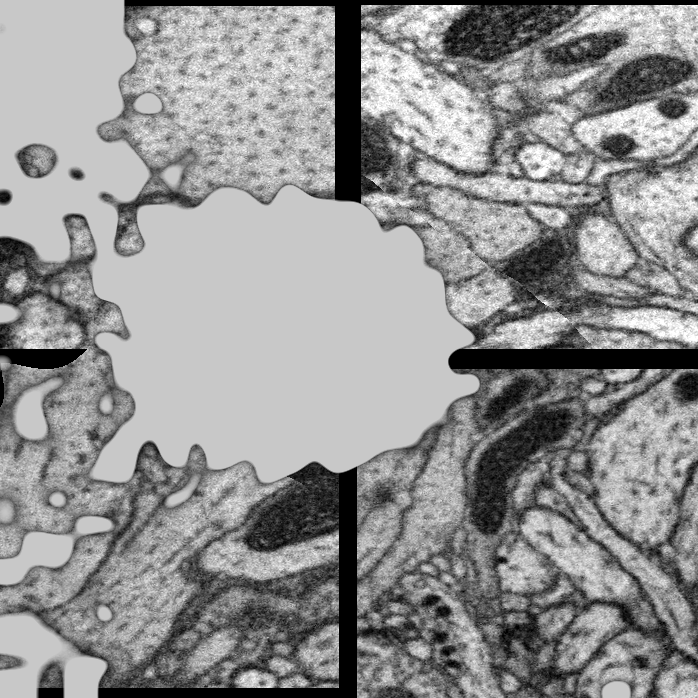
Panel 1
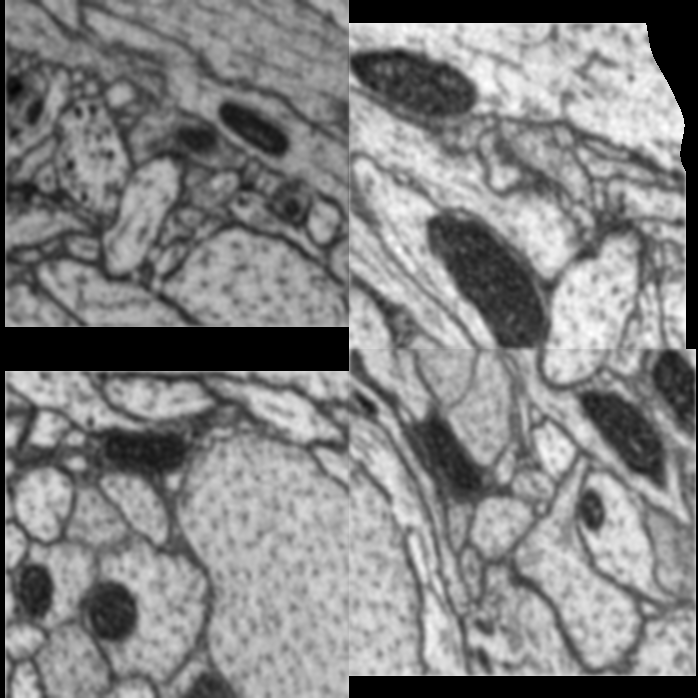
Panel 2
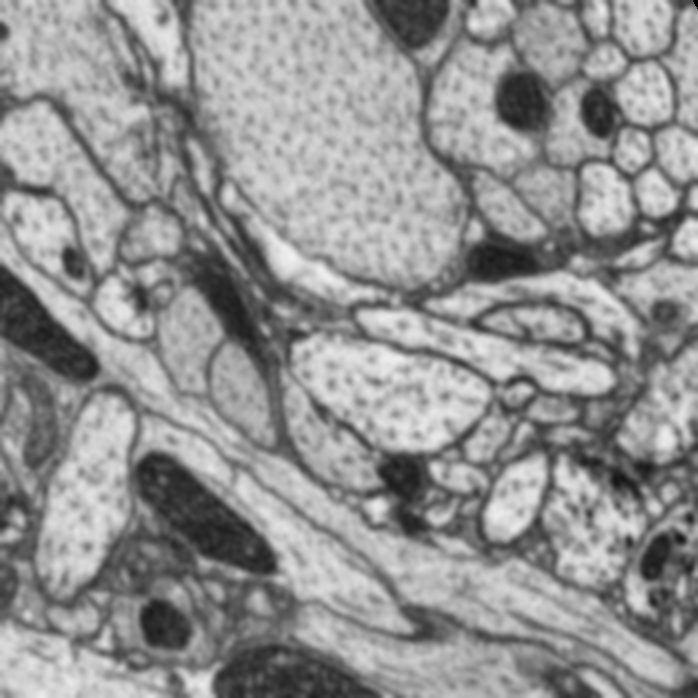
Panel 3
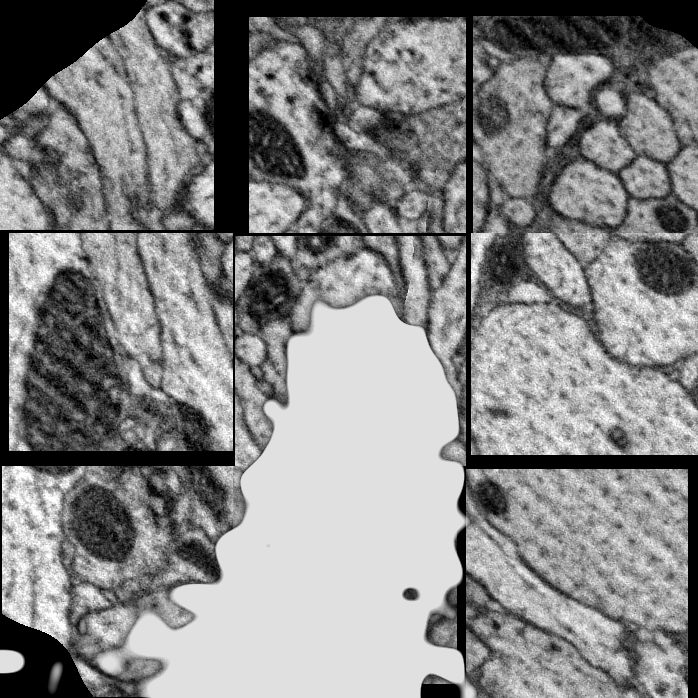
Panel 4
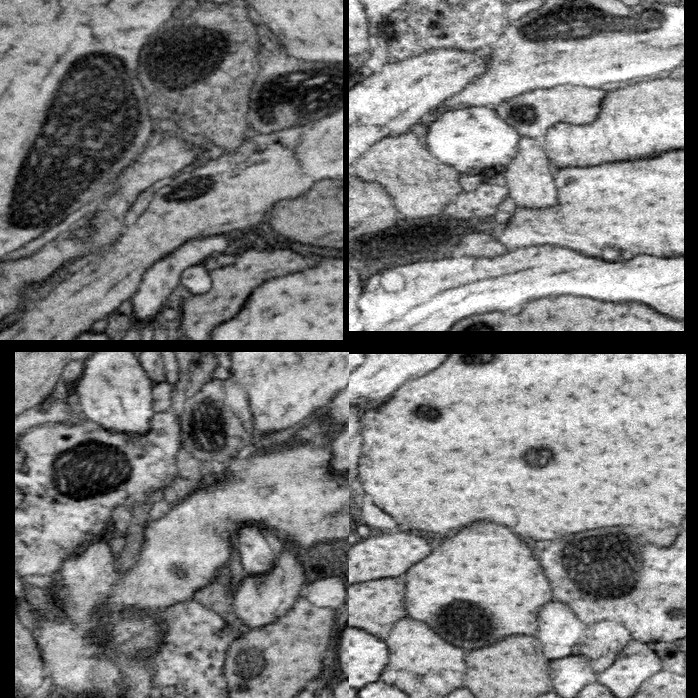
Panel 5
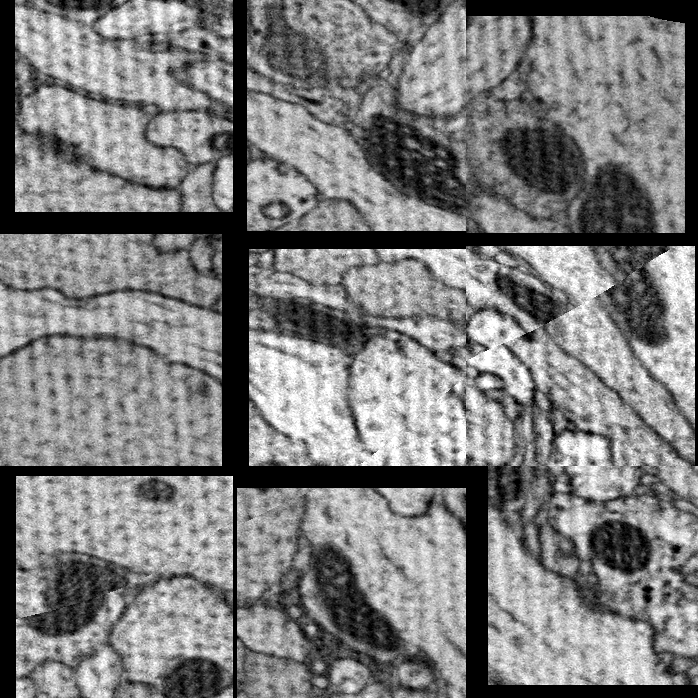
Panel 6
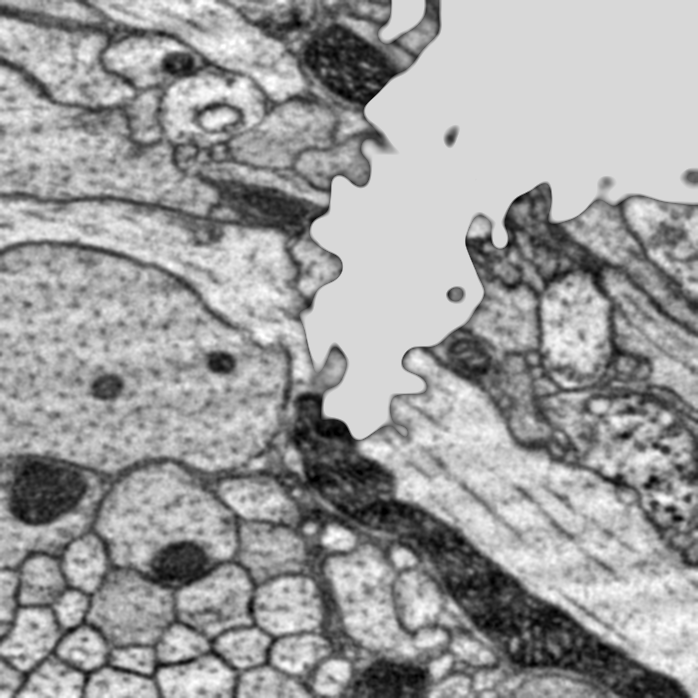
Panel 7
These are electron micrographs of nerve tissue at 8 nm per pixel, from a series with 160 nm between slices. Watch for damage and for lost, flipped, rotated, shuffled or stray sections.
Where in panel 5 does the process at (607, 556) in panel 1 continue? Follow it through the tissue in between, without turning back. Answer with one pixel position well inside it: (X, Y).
(116, 393)

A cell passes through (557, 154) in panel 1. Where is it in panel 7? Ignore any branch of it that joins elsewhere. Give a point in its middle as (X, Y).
(180, 102)

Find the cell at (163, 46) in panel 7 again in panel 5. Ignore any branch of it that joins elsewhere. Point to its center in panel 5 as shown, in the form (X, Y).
(533, 114)

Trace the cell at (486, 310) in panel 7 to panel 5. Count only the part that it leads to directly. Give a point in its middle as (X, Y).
(232, 286)

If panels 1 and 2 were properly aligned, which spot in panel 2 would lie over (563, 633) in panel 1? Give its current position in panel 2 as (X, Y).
(45, 248)

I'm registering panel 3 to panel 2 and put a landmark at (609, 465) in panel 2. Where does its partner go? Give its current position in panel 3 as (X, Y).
(58, 296)

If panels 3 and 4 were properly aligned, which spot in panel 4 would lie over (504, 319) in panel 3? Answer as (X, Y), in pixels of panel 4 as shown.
(445, 255)

